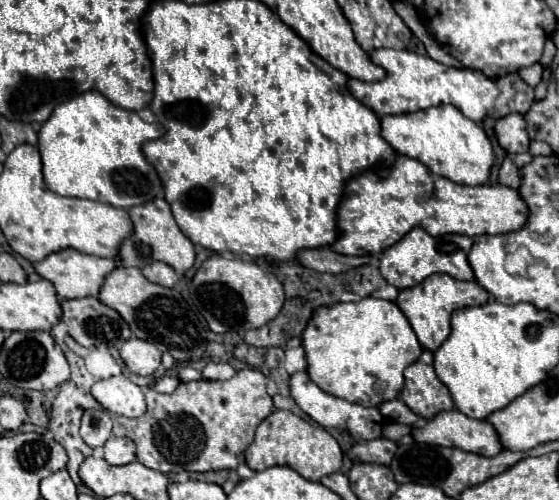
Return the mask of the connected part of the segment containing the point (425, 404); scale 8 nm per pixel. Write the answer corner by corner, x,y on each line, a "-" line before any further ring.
423,351
423,355
405,369
405,387
401,391
401,399
423,419
433,419
437,413
455,407
449,389
439,381
433,369
431,351

